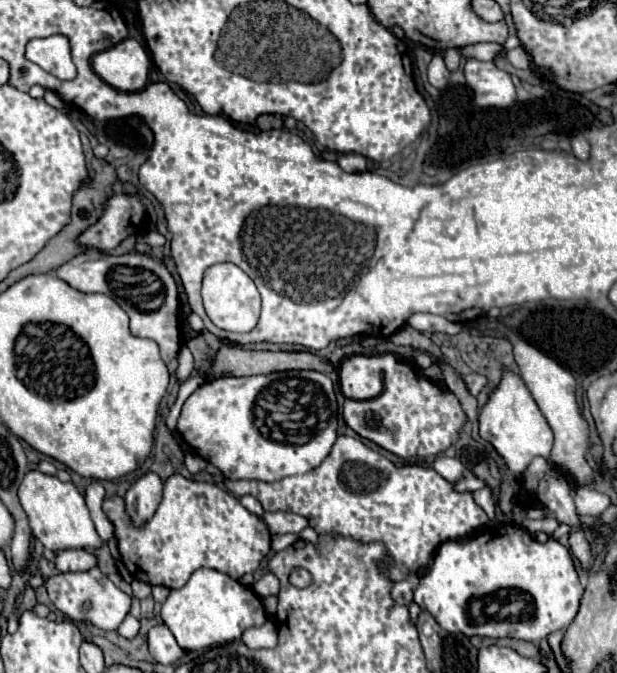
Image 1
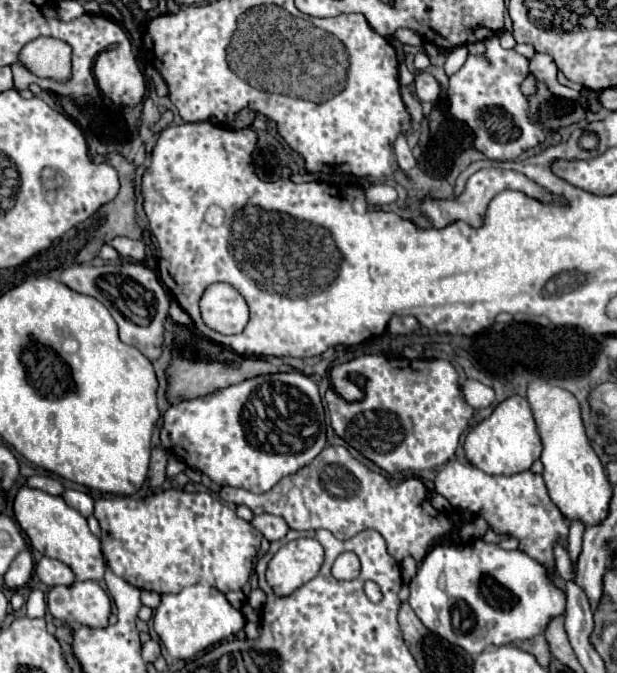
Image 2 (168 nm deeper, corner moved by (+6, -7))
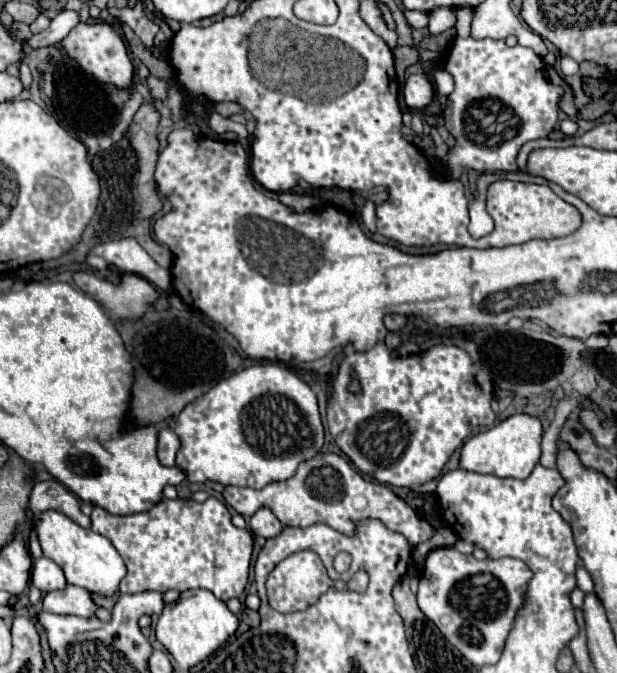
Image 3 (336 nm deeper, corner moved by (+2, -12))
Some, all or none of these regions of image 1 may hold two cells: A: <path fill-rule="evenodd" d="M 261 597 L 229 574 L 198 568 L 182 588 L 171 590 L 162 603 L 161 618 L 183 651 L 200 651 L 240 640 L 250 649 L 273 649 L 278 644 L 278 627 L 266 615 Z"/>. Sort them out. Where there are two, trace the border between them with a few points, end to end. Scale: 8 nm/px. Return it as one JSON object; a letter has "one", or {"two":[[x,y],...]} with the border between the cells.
{"A":{"two":[[269,618],[261,626],[249,627],[240,636],[240,639]]}}

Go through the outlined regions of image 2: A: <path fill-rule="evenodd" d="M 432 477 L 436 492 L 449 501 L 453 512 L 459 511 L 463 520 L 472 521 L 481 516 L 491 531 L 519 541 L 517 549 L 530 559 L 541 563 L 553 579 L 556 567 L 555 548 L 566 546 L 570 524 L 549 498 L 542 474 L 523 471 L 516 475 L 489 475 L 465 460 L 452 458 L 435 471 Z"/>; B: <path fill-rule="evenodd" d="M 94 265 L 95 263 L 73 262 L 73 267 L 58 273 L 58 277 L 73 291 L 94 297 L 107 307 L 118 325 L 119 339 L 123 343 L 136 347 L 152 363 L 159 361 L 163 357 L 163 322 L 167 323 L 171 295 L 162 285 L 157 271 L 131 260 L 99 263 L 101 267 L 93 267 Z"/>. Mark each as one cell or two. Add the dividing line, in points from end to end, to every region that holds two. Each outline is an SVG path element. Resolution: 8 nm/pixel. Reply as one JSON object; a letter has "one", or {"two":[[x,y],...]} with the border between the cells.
{"A":"one","B":"one"}

